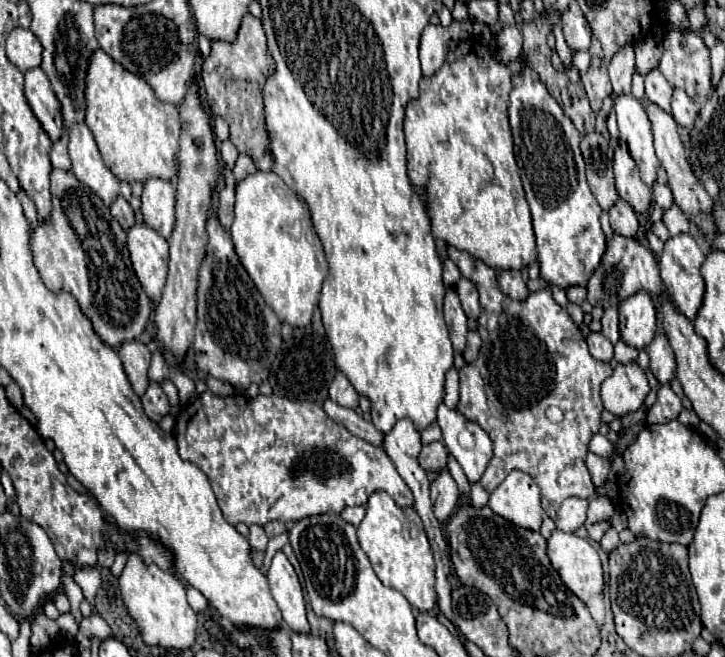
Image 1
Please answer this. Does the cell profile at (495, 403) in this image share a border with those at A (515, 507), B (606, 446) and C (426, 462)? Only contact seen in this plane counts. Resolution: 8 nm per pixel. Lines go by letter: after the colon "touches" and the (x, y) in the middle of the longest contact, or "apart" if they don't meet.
A: touches (532, 480)
B: touches (590, 440)
C: apart

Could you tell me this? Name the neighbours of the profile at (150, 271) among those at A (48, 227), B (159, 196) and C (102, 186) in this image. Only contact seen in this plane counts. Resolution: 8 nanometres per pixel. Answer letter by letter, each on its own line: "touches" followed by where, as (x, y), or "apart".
A: touches (134, 271)
B: touches (155, 231)
C: apart

